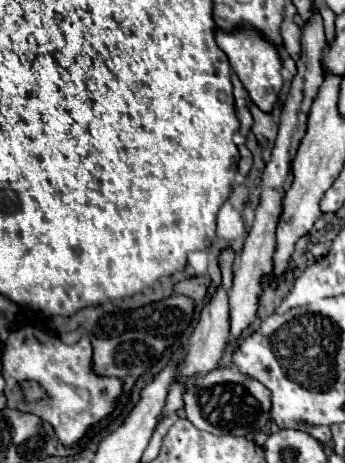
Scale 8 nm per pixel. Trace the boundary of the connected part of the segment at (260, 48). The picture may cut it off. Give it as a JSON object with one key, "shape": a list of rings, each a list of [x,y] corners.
{"shape":[[[241,28],[237,32],[221,32],[217,30],[215,34],[217,46],[227,54],[233,72],[239,76],[241,84],[249,92],[249,98],[263,110],[271,112],[275,102],[277,102],[277,92],[281,92],[283,80],[281,80],[281,58],[279,52],[273,44],[269,44],[265,38],[261,38],[259,32],[253,32],[253,28]]]}

